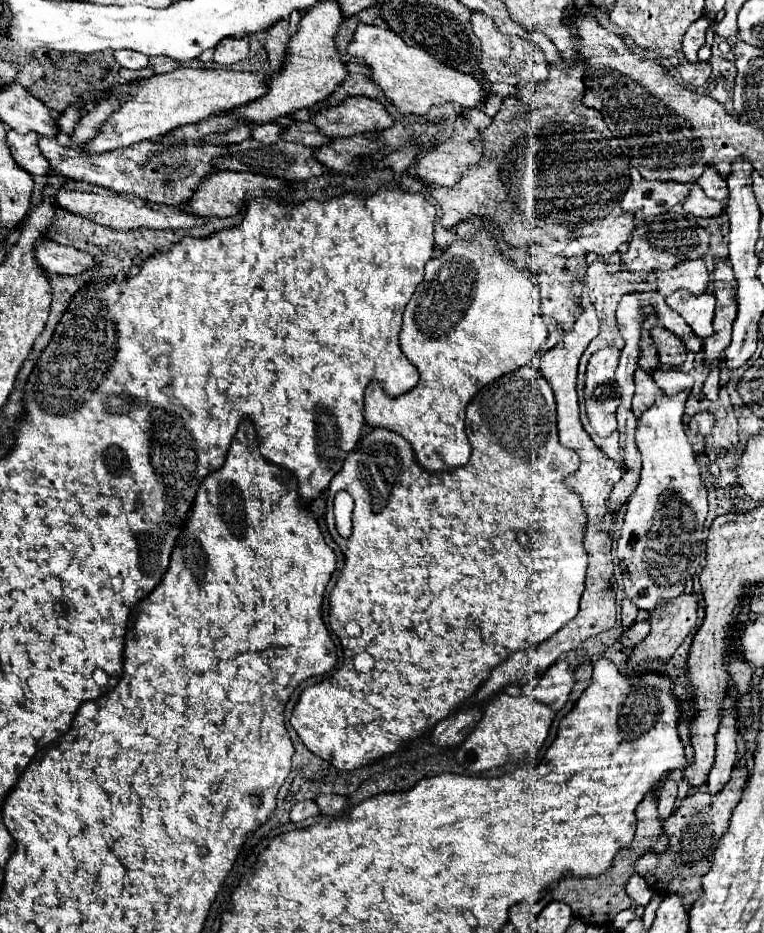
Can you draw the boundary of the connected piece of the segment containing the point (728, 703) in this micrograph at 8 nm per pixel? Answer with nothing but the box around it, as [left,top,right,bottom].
[707,697,739,797]

